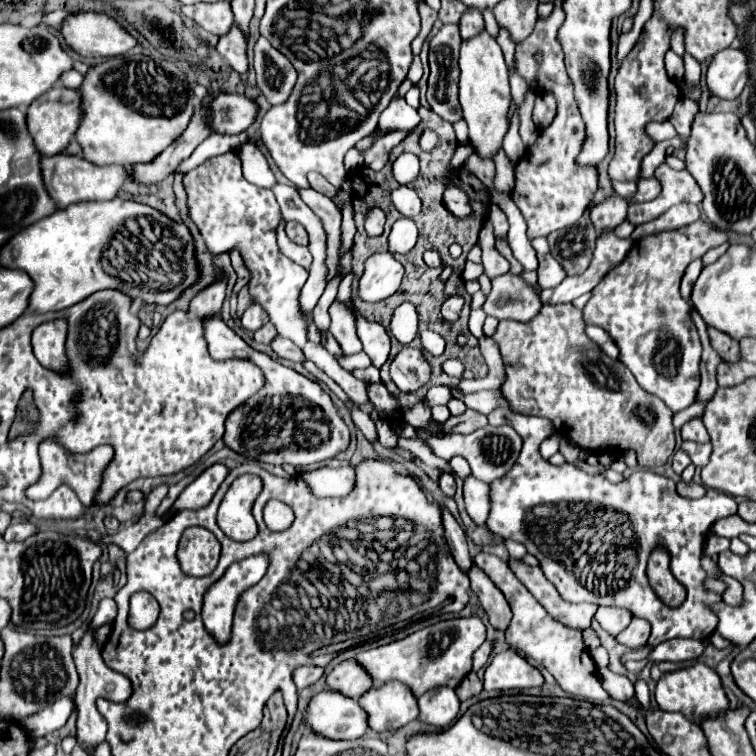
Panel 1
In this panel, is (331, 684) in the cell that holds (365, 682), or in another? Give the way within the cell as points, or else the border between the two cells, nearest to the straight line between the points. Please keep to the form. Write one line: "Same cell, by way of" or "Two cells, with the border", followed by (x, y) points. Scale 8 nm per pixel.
Same cell, by way of (348, 680)

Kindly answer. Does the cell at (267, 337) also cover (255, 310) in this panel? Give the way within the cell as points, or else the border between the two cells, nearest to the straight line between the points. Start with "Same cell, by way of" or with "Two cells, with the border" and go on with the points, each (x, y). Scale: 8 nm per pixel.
Two cells, with the border (253, 333), (256, 330), (262, 328), (264, 324), (267, 324), (270, 321)

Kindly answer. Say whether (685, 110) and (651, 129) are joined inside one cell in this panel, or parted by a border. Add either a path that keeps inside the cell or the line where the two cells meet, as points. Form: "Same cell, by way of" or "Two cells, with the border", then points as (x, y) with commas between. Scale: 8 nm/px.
Two cells, with the border (665, 141), (671, 140), (672, 138), (675, 138), (677, 136), (677, 132), (675, 131), (675, 129), (673, 129), (672, 123), (669, 120)

